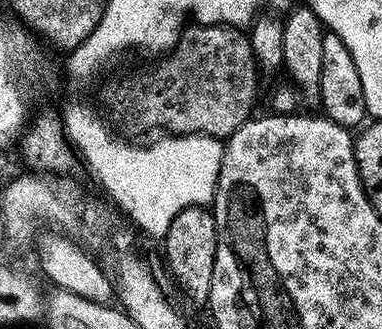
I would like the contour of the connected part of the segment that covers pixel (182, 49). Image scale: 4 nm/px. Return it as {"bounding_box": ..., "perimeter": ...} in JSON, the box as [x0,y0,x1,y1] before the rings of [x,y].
{"bounding_box":[103,24,257,140],"perimeter":[[[198,24],[188,25],[186,29],[184,29],[182,33],[180,33],[178,42],[176,42],[175,45],[171,47],[169,53],[166,56],[160,57],[156,62],[159,63],[156,64],[155,70],[143,70],[140,72],[140,74],[133,75],[132,78],[123,78],[120,80],[119,83],[116,84],[116,86],[111,86],[108,88],[107,91],[104,92],[103,102],[105,105],[107,105],[108,112],[111,113],[112,119],[110,118],[110,121],[112,123],[114,123],[113,121],[115,121],[117,125],[124,126],[124,128],[127,130],[159,130],[155,132],[162,132],[164,135],[167,136],[178,136],[180,134],[204,134],[205,136],[209,136],[210,138],[226,140],[231,137],[231,134],[233,132],[237,132],[237,128],[241,128],[241,124],[243,122],[246,122],[248,118],[252,117],[253,110],[251,110],[251,104],[255,100],[255,78],[257,79],[257,69],[255,63],[252,61],[250,40],[248,38],[248,35],[244,33],[242,29],[236,28],[234,26],[224,26],[224,25],[221,26],[201,26]]]}

